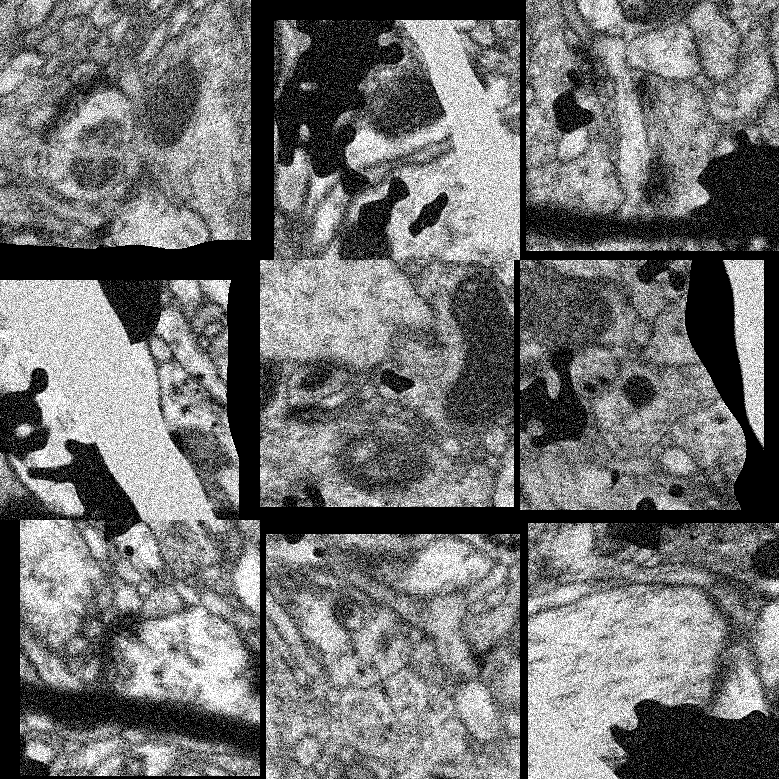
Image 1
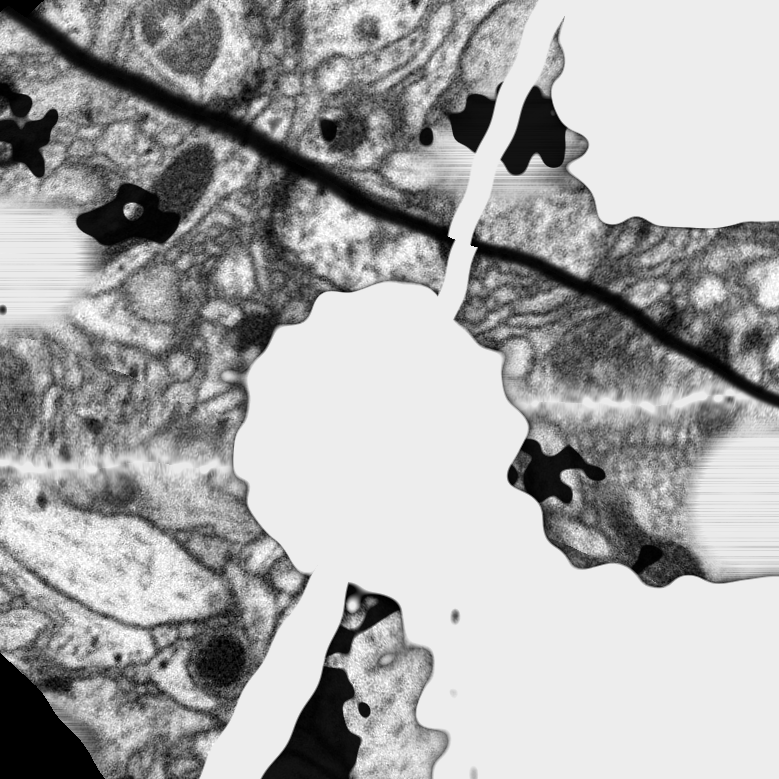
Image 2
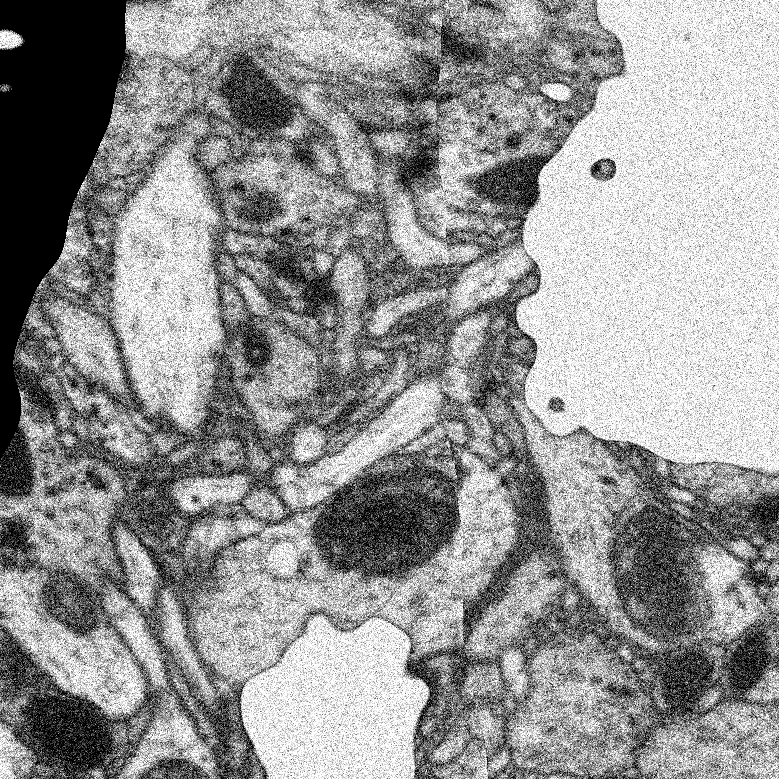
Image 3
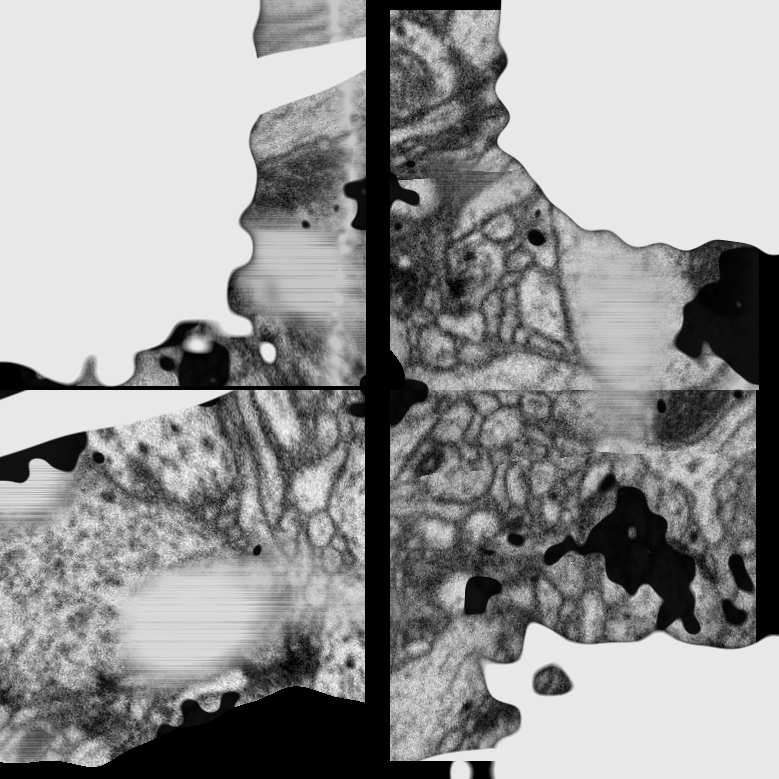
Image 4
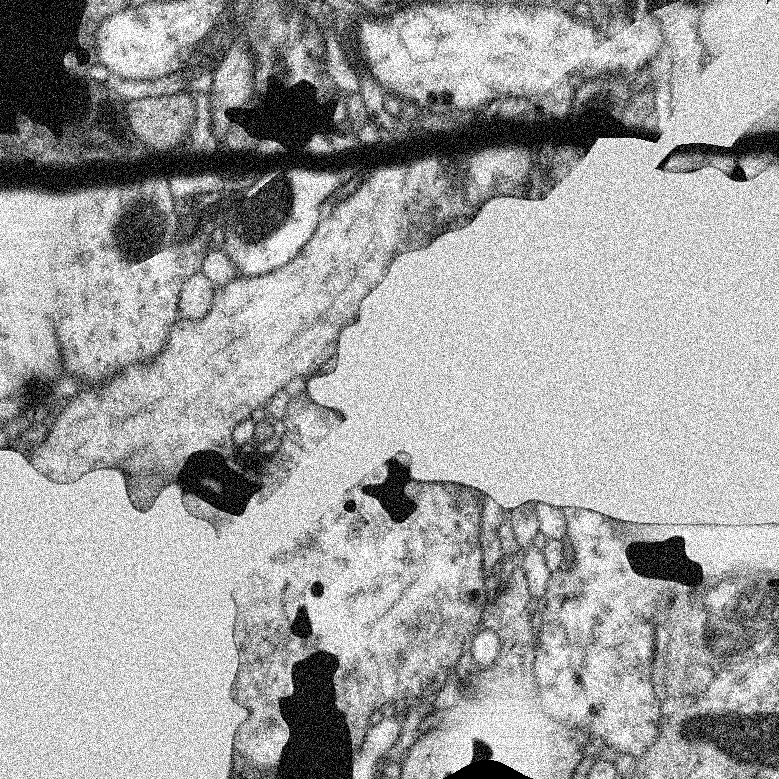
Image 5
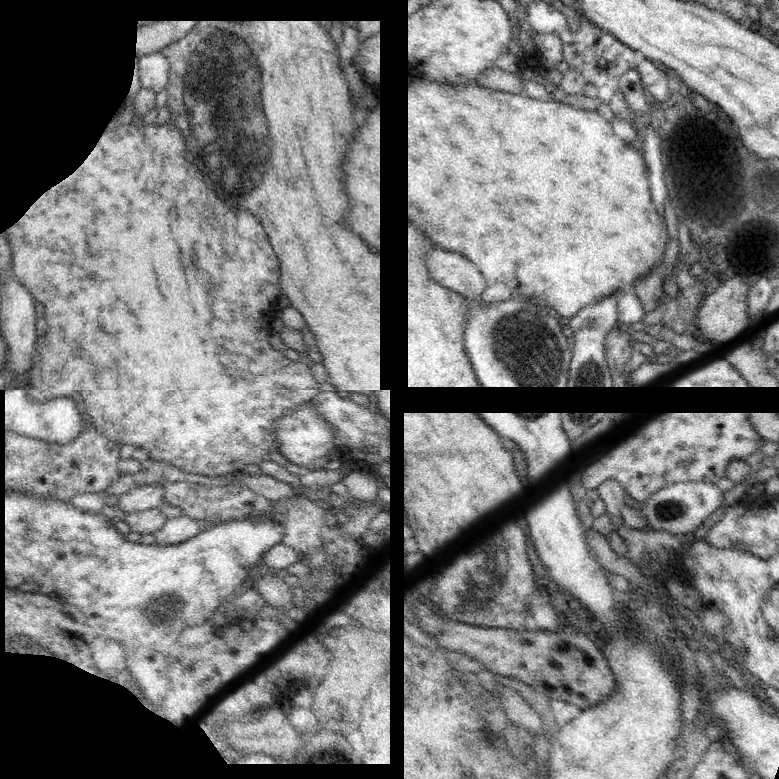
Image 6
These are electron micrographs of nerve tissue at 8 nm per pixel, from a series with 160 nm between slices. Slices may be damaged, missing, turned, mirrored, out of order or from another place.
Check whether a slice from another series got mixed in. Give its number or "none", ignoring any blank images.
none

